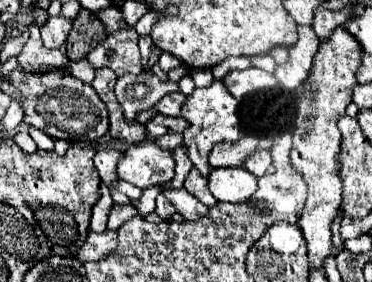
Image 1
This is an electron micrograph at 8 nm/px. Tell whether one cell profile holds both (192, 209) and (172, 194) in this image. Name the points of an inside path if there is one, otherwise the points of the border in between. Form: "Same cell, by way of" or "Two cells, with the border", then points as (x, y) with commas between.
Same cell, by way of (182, 200)

